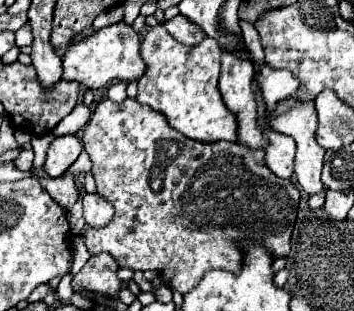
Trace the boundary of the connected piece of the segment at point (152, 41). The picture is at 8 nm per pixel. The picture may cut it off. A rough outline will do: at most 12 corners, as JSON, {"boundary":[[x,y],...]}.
{"boundary":[[174,41],[140,47],[138,103],[200,143],[234,141],[218,91],[220,49]]}

